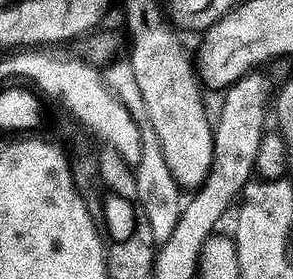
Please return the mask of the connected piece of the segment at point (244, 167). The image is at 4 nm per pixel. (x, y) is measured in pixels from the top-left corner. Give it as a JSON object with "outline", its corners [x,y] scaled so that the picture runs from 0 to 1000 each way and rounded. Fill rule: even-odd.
{"outline":[[[891,262],[833,269],[816,290],[765,315],[768,358],[754,369],[754,401],[734,412],[727,462],[727,573],[720,606],[700,638],[700,659],[669,674],[659,699],[618,746],[618,789],[597,806],[597,828],[638,817],[703,828],[717,846],[744,824],[741,796],[819,717],[823,685],[867,638],[870,548],[884,548],[884,505],[911,480],[904,409],[925,398],[925,326],[918,297]]]}

